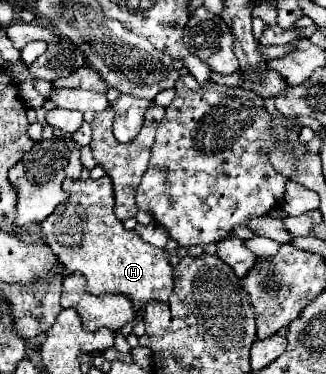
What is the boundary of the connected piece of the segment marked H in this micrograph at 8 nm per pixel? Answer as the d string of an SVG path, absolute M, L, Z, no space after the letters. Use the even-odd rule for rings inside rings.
M111 178L99 180L69 180L65 182L69 202L77 210L55 210L43 222L43 234L53 254L69 272L81 272L87 278L87 292L91 294L125 294L135 306L149 300L165 302L173 290L171 264L165 250L147 246L135 230L125 230L123 222L113 212L113 184ZM61 240L81 240L77 246L61 246Z

